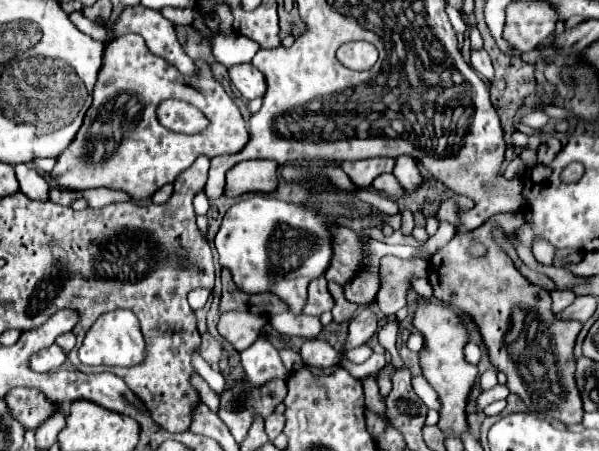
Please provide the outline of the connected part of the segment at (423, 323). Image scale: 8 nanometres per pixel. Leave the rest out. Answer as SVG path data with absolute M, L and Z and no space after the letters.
M421 300L415 304L413 324L425 336L425 348L421 352L423 376L427 378L427 382L433 386L433 390L439 394L443 402L439 428L453 428L457 432L463 432L467 430L465 428L465 402L467 402L469 390L475 384L479 372L477 372L477 366L465 362L463 358L463 346L467 342L467 332L459 320L459 314L449 306Z

